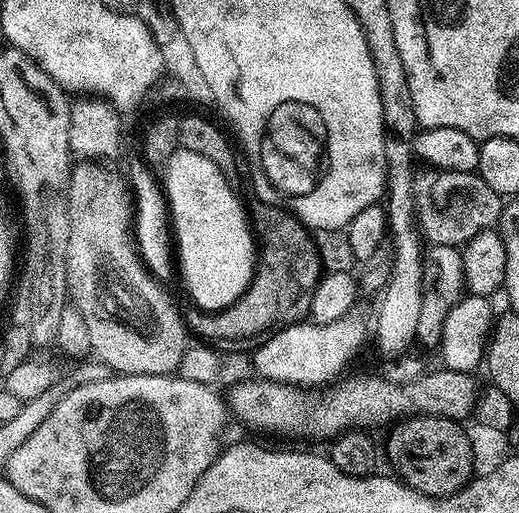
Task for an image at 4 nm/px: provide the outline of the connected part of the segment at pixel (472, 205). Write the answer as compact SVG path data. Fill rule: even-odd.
M435 169L417 172L412 193L416 197L416 219L425 242L463 247L474 235L493 228L502 208L500 194L490 191L479 173L467 169Z

